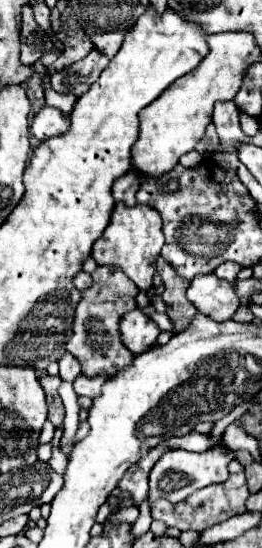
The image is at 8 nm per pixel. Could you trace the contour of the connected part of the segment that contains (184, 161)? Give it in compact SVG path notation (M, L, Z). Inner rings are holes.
M191 150L191 152L187 152L187 154L183 154L183 156L179 158L179 164L185 166L185 168L197 168L197 166L201 164L201 160L203 160L203 156L197 154L195 150Z

